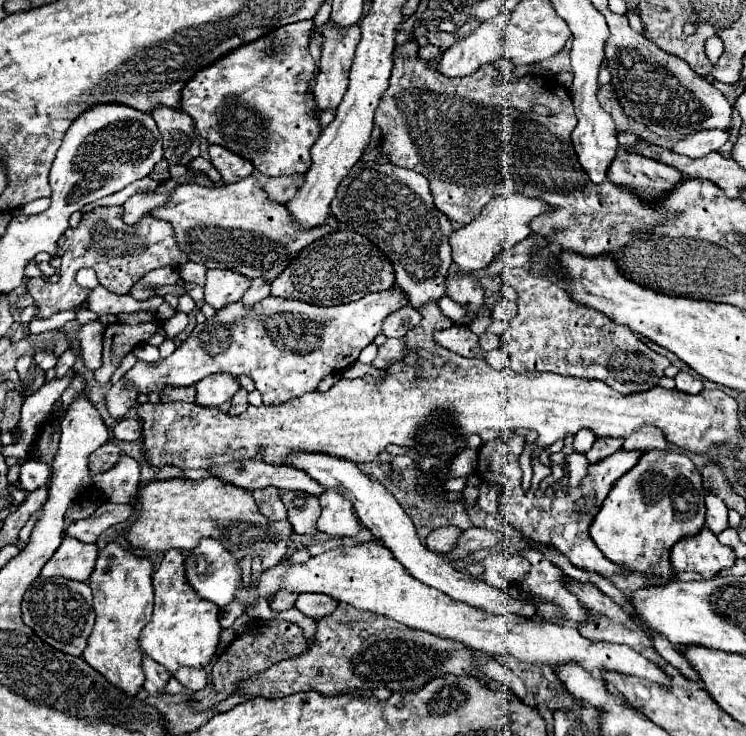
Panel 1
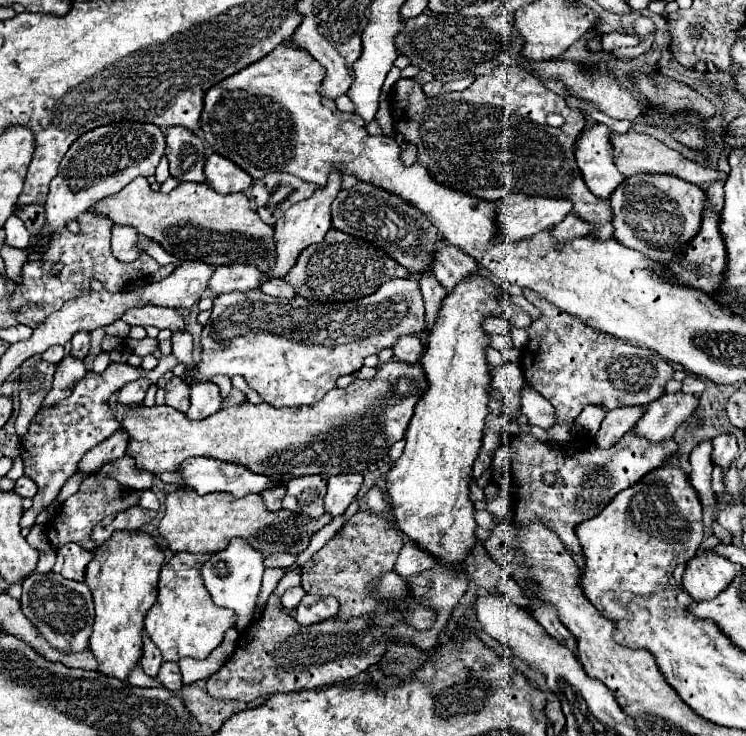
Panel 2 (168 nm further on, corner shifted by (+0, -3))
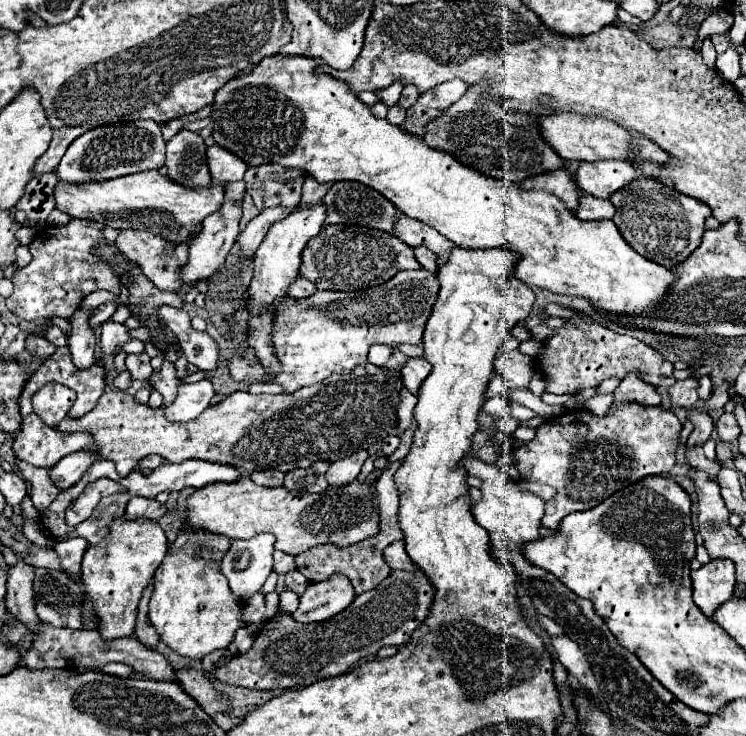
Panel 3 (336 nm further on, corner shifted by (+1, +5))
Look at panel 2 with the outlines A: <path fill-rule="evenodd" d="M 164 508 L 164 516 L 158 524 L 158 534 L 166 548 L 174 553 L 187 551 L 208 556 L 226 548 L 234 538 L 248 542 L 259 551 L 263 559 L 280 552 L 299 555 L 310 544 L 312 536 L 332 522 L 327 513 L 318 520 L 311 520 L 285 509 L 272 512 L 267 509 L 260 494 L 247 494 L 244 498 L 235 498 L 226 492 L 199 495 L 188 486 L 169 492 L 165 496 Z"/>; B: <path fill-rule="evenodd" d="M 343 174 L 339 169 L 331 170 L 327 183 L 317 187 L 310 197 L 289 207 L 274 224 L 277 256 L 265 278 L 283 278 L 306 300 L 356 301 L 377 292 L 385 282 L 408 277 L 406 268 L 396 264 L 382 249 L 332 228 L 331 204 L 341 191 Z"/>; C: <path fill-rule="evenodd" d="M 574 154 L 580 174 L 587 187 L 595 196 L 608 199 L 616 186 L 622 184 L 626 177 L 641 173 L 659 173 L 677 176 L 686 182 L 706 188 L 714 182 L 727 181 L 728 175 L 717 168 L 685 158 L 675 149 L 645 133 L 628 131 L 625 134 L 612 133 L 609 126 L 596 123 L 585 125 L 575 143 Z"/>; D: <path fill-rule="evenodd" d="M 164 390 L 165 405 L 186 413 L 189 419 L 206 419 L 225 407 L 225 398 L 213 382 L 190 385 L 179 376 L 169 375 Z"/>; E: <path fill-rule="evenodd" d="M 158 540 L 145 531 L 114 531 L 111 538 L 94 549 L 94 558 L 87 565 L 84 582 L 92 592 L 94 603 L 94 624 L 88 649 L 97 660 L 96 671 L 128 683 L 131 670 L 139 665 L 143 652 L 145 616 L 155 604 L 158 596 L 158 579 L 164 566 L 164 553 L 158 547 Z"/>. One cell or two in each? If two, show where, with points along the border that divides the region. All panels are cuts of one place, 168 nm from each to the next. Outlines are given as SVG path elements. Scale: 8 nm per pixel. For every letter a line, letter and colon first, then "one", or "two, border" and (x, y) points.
A: one
B: two, border (331, 227), (320, 241), (311, 243), (298, 254), (294, 263), (283, 277)
C: two, border (612, 133), (610, 135), (612, 157), (616, 167), (626, 176)
D: two, border (190, 385), (189, 405), (186, 413)
E: one

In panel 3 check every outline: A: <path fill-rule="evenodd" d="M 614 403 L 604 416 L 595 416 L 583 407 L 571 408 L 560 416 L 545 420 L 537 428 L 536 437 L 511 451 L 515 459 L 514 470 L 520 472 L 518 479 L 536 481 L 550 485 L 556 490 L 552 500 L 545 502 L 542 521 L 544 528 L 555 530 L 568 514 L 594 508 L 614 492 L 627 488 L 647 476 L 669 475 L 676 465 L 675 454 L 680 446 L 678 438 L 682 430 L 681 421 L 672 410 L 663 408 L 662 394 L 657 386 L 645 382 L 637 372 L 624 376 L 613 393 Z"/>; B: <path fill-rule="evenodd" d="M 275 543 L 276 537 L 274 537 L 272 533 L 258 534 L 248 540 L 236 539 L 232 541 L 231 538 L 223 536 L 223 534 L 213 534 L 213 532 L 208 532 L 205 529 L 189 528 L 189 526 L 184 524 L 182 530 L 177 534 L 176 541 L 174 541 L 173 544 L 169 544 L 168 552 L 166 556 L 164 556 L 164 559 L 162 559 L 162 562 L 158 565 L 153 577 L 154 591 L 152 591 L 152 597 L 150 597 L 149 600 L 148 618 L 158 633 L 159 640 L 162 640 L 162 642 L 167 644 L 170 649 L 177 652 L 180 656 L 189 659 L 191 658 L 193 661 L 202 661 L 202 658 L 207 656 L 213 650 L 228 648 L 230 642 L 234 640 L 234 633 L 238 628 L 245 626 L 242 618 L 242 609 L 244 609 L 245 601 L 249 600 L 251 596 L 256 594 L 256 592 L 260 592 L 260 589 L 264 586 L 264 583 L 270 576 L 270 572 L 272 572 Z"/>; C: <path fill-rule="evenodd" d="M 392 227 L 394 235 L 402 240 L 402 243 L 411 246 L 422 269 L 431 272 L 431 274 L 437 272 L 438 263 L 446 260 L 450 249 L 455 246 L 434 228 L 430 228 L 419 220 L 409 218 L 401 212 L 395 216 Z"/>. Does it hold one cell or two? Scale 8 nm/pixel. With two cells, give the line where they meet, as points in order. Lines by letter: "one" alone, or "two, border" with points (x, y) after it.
A: two, border (614, 402), (634, 401), (645, 405), (660, 405)
B: two, border (232, 541), (221, 559), (219, 567), (227, 580), (229, 589), (239, 600), (244, 601)
C: two, border (413, 249), (419, 244), (424, 244), (440, 261)

